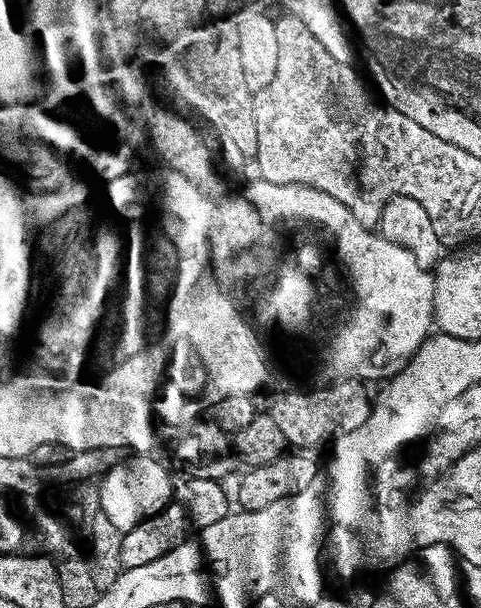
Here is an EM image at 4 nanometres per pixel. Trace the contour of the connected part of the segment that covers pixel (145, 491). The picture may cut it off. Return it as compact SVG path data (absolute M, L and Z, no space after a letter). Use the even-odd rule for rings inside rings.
M136 454L133 458L131 455L104 475L98 486L98 506L123 532L158 513L172 499L173 489L174 478L158 459L148 454Z

